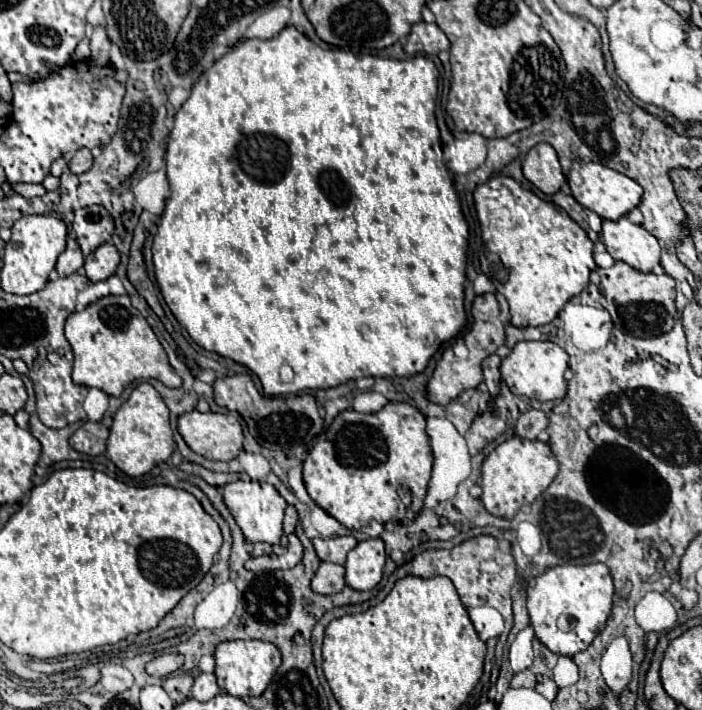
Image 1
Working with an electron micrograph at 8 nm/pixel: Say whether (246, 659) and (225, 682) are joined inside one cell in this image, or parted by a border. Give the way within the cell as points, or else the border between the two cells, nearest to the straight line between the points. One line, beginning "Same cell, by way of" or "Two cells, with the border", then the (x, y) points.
Same cell, by way of (242, 678)

